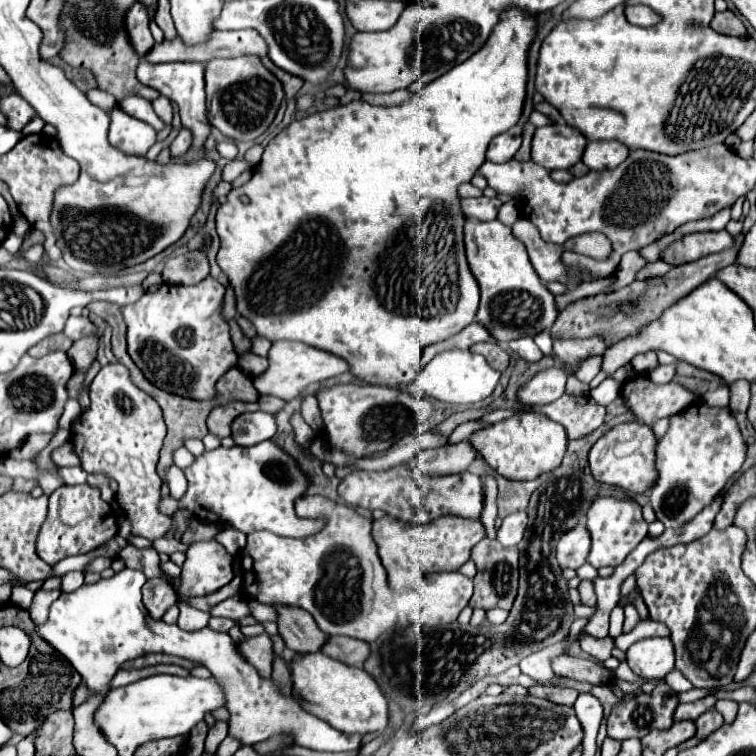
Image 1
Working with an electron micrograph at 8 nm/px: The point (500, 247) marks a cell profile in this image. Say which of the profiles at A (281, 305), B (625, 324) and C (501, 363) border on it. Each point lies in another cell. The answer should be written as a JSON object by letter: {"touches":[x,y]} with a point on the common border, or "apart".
{"A":{"touches":[470,269]},"B":{"touches":[555,320]},"C":{"touches":[498,342]}}

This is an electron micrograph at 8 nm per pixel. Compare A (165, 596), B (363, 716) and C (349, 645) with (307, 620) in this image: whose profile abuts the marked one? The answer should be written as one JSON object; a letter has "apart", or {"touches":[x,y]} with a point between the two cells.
{"A":"apart","B":{"touches":[310,653]},"C":{"touches":[324,643]}}

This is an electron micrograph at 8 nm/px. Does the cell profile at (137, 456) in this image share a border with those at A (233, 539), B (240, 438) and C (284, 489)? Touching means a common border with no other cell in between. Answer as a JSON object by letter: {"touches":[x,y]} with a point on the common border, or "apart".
{"A":"apart","B":"apart","C":{"touches":[161,510]}}

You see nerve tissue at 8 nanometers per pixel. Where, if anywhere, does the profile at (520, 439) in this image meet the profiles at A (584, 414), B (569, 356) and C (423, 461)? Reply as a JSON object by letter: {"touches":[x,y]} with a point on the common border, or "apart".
{"A":{"touches":[551,419]},"B":"apart","C":{"touches":[473,447]}}

